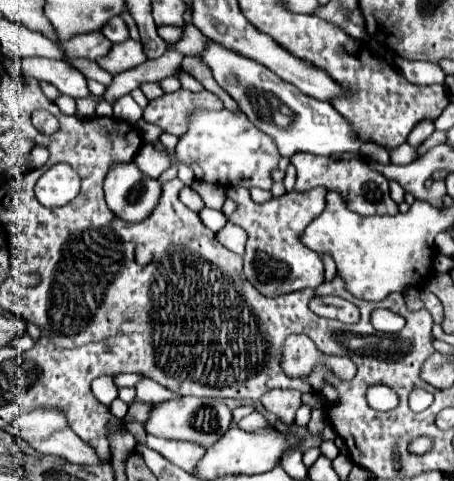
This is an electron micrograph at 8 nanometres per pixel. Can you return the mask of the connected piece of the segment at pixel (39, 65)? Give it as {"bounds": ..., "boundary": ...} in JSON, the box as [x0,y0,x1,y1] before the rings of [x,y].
{"bounds":[21,57,91,99],"boundary":[[[27,57],[21,59],[21,69],[25,77],[37,77],[39,81],[47,81],[55,85],[61,95],[69,95],[73,99],[91,97],[83,73],[65,65],[63,61],[47,59],[47,57]]]}

